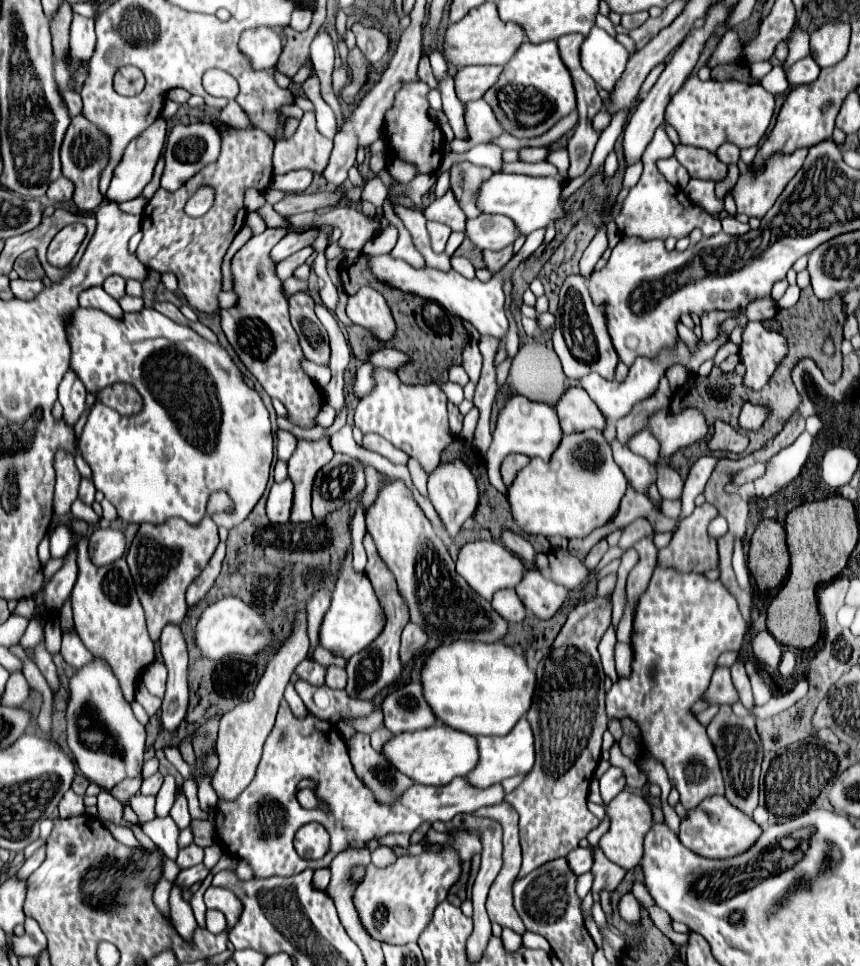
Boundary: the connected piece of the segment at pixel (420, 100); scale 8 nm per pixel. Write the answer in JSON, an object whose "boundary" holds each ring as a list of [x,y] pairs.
{"boundary":[[[416,80],[406,82],[394,98],[394,104],[384,114],[384,138],[392,146],[394,158],[408,162],[416,168],[416,174],[432,174],[438,170],[442,162],[442,146],[444,146],[444,134],[438,130],[438,124],[430,116],[430,104],[426,100],[426,94],[430,92],[430,86]]]}

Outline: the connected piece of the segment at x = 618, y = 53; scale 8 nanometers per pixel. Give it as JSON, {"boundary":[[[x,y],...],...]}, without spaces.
{"boundary":[[[594,26],[580,46],[580,64],[594,78],[594,82],[610,92],[614,82],[622,76],[630,54],[606,30]]]}

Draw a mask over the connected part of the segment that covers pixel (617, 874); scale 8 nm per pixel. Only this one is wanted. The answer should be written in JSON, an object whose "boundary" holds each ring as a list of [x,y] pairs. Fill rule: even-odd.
{"boundary":[[[592,846],[592,856],[594,856],[594,862],[592,862],[592,874],[594,874],[594,884],[592,884],[592,890],[614,890],[620,880],[624,878],[626,870],[620,868],[618,864],[612,864],[604,852],[600,852],[598,846]]]}

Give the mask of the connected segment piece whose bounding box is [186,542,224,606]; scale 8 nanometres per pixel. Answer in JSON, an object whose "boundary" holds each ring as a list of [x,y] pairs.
{"boundary":[[[224,542],[218,544],[218,548],[216,548],[214,556],[210,558],[208,566],[206,566],[206,568],[200,572],[200,576],[188,586],[188,590],[186,590],[186,602],[188,602],[188,606],[198,604],[198,602],[206,596],[206,592],[212,588],[214,580],[216,580],[218,574],[220,574],[220,564],[222,564],[222,560],[224,560]]]}

